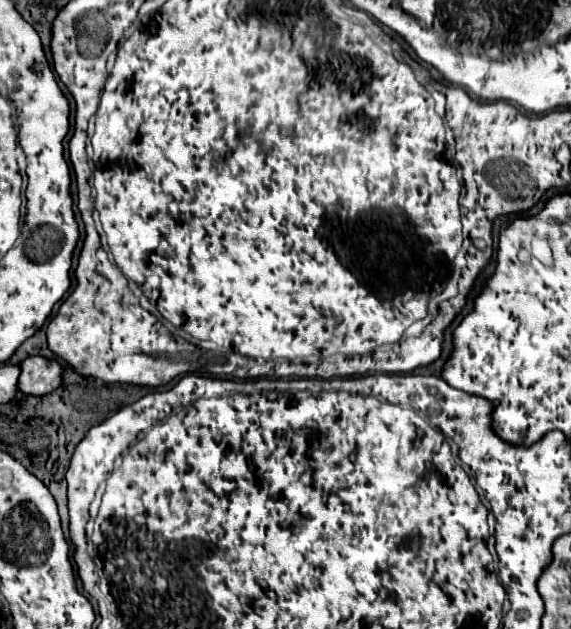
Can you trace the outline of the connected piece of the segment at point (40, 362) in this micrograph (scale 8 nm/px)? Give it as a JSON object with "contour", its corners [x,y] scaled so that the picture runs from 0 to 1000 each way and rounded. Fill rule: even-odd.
{"contour":[[[51,566],[37,576],[33,620],[58,630],[86,626],[110,610],[110,595],[114,582],[100,569],[82,572],[79,566]]]}

